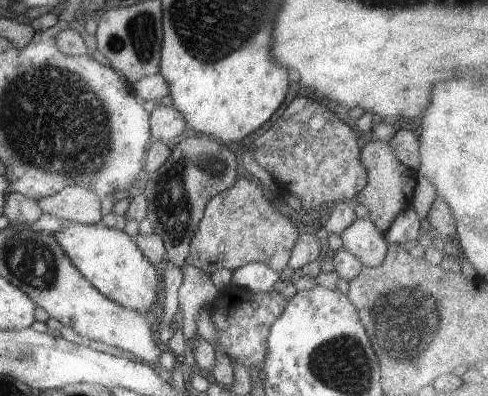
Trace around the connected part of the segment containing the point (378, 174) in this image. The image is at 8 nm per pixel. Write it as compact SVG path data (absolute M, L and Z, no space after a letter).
M371 140L360 153L360 160L366 169L365 187L356 195L353 203L367 207L369 218L379 232L386 233L396 220L412 203L415 186L418 183L417 171L408 168L398 160L389 142Z

